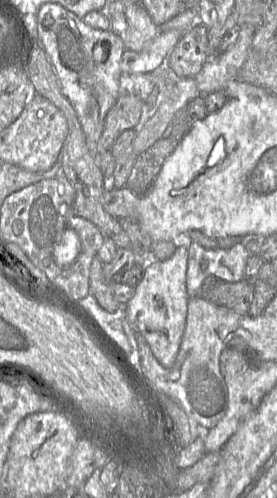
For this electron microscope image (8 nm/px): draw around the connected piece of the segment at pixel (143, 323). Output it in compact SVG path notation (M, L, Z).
M178 243L173 256L164 261L149 260L143 277L134 288L134 295L125 305L125 318L132 329L147 341L153 355L164 367L174 364L187 318L189 296L186 291L188 248Z

